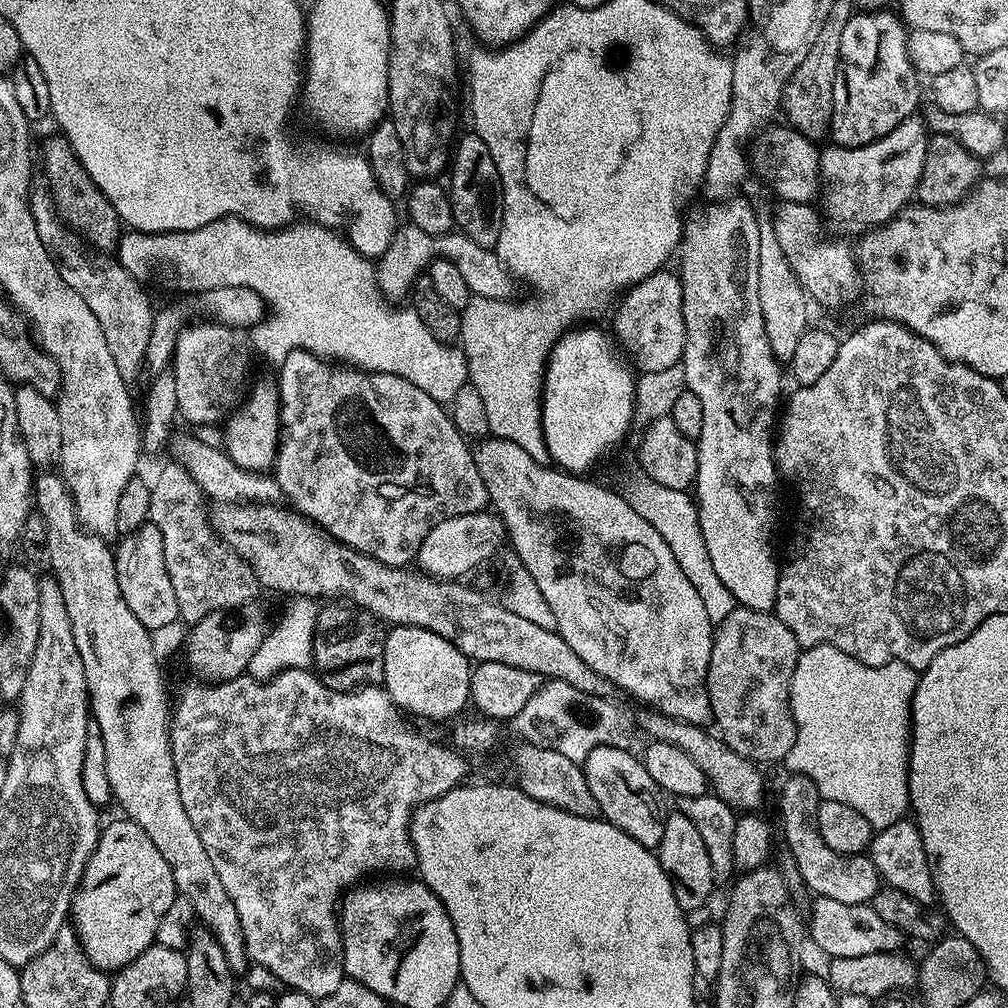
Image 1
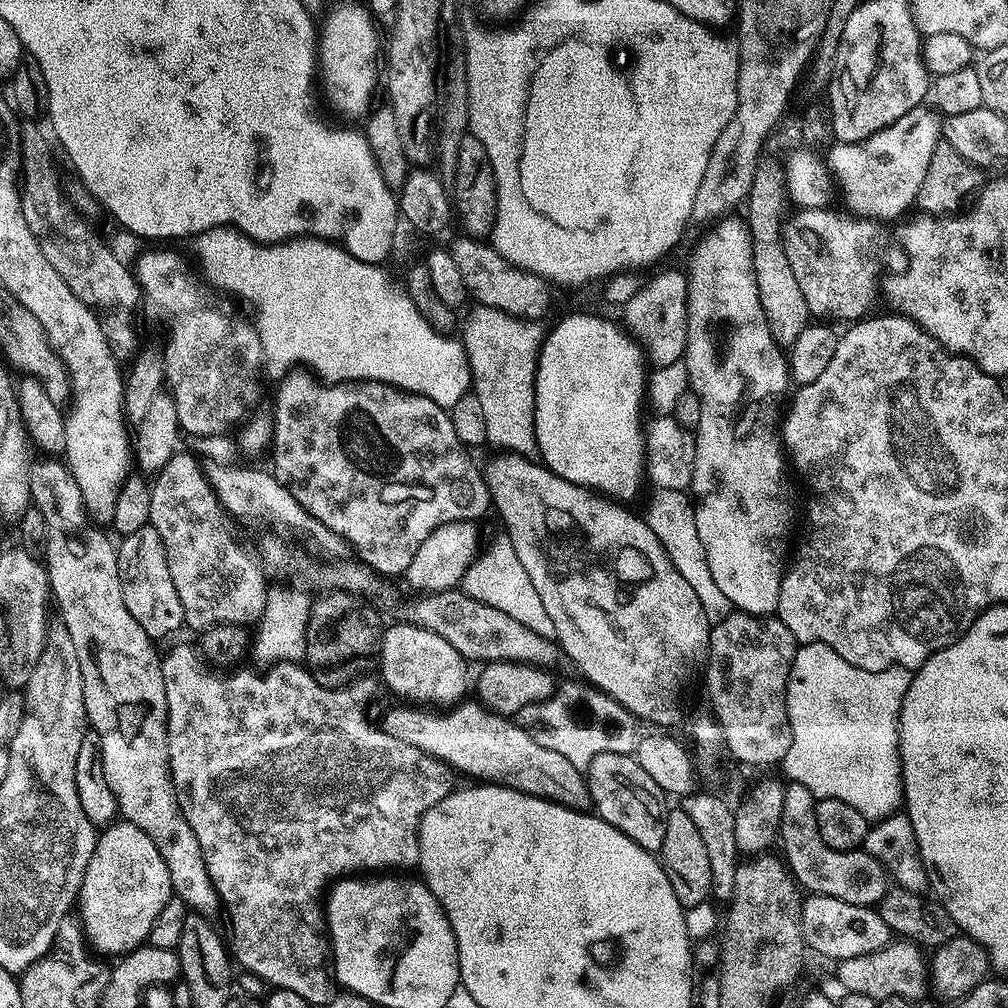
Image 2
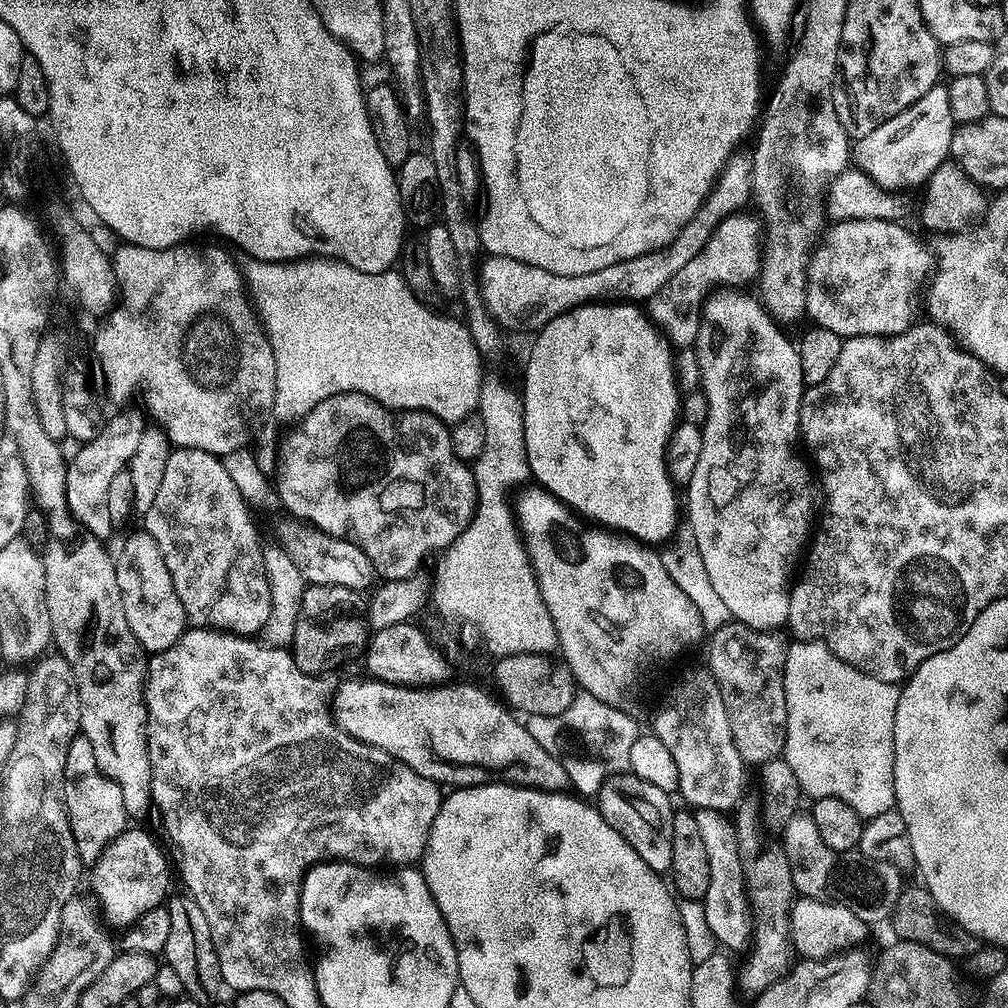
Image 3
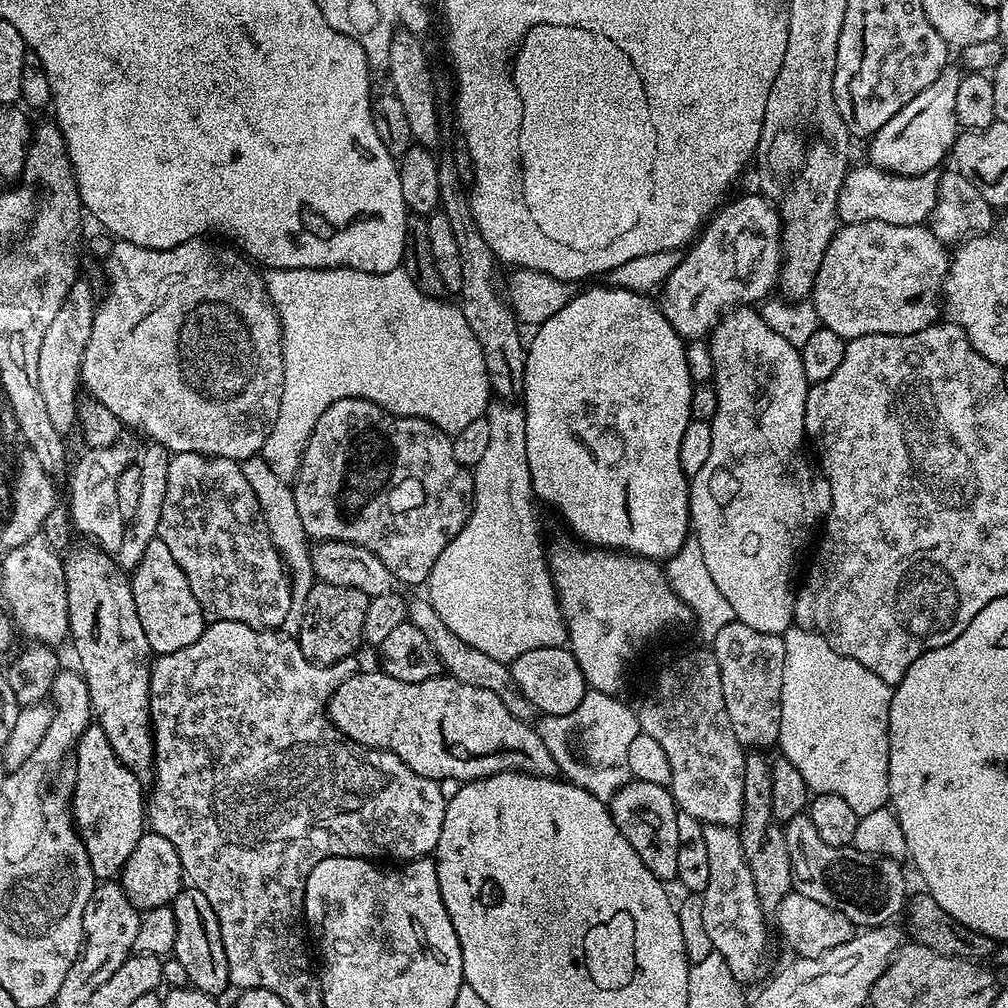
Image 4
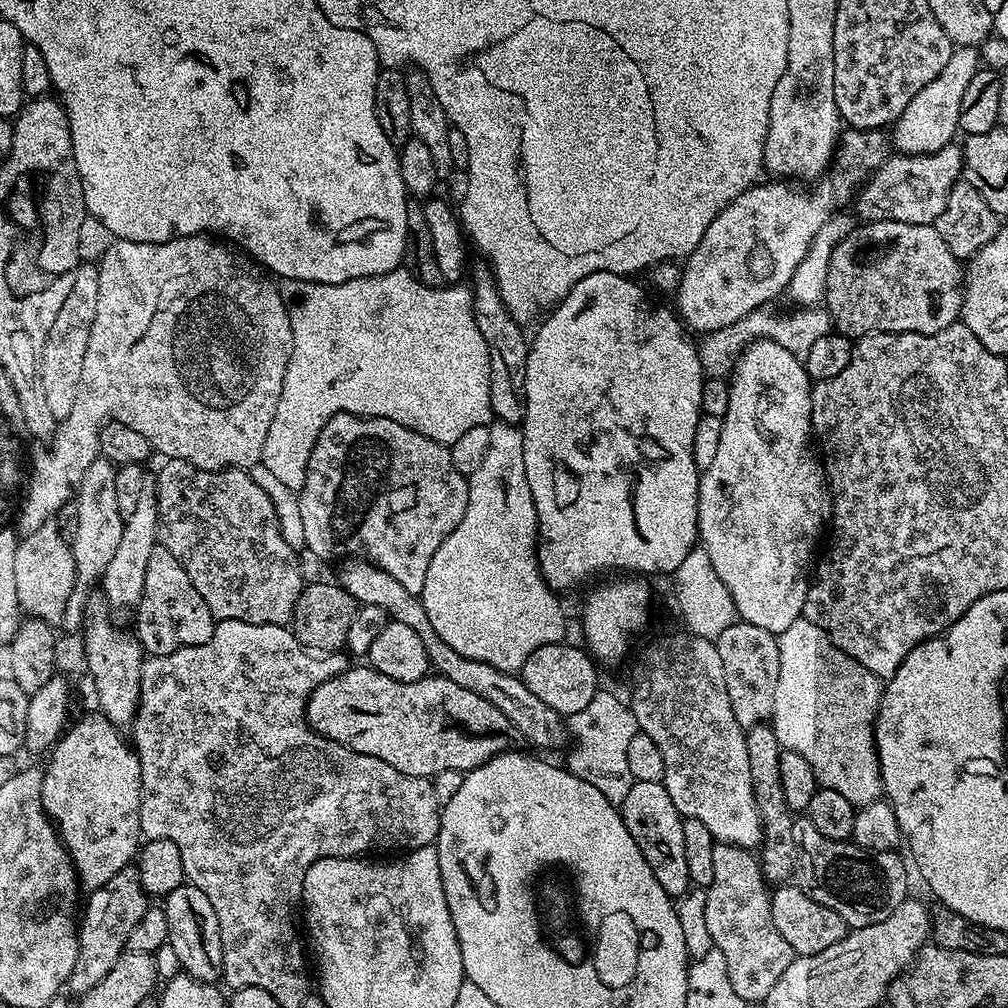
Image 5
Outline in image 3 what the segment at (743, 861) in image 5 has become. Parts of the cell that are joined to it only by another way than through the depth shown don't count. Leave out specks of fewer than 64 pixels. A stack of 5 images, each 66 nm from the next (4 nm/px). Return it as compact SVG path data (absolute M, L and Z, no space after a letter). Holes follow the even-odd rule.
M698 808L694 815L698 822L698 831L702 834L702 842L706 846L706 858L710 861L710 886L706 890L702 901L705 908L706 924L709 927L708 935L718 945L725 944L728 948L747 949L752 936L752 922L750 919L750 909L748 906L748 891L744 885L744 875L742 874L742 858L738 858L738 834L735 823L728 820L723 811L718 808Z

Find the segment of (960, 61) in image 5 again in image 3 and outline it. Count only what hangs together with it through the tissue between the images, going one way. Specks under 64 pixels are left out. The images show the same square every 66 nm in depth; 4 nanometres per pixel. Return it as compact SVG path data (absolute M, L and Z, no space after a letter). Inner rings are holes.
M937 86L906 110L896 112L894 118L882 122L866 138L855 141L850 156L855 167L866 173L878 186L893 194L903 188L916 188L928 183L930 174L949 159L954 121L950 114L950 98L947 87Z

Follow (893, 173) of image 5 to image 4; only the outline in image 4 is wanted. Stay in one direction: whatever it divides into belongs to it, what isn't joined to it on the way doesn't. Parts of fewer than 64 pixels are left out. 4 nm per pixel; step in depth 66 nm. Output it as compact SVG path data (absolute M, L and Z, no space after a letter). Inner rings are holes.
M870 164L849 169L836 199L837 219L844 224L868 221L887 222L891 225L924 224L936 205L939 175L935 171L922 175L893 176Z

